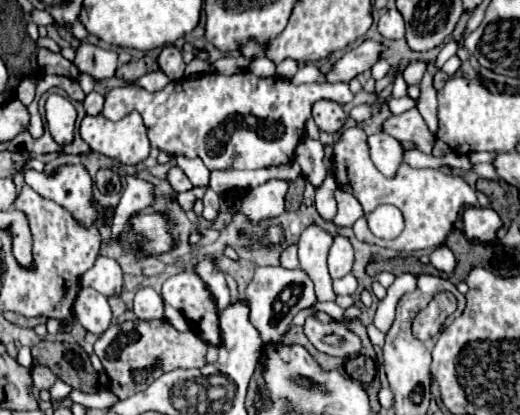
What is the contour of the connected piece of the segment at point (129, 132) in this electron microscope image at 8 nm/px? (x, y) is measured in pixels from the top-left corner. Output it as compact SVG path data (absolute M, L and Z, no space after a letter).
M132 111L128 117L122 117L120 121L108 121L102 113L100 115L86 115L80 125L80 135L92 147L92 151L120 161L120 165L138 165L150 153L148 129L144 127L140 113L136 113L136 111Z

